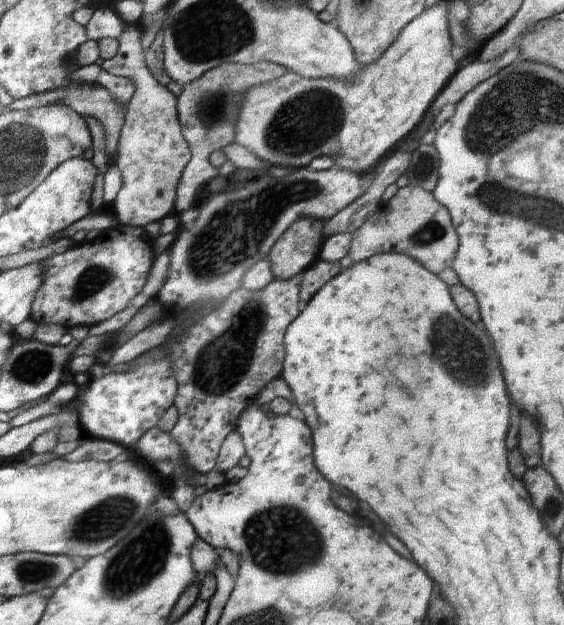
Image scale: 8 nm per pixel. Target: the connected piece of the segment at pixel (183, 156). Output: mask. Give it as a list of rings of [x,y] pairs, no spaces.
[[[137,24],[128,25],[118,42],[118,53],[105,62],[101,68],[110,75],[129,77],[135,87],[132,99],[127,103],[124,127],[117,145],[115,164],[122,175],[122,189],[112,203],[116,210],[115,216],[121,225],[135,228],[145,228],[152,222],[160,222],[174,213],[175,197],[179,186],[180,176],[191,160],[188,142],[184,139],[179,124],[177,98],[169,90],[157,82],[145,63],[145,53],[141,47],[142,32]]]

